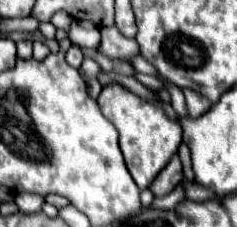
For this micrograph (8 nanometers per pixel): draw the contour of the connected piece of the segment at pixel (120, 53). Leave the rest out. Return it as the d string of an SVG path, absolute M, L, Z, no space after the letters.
M115 26L101 28L101 42L99 42L97 50L109 58L119 58L119 60L131 60L131 58L139 56L137 42L121 36L121 32Z

